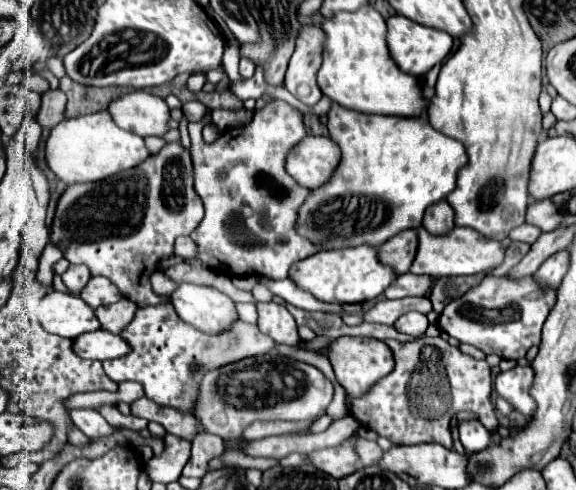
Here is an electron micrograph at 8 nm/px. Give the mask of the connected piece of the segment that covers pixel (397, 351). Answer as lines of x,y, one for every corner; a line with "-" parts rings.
420,337
406,343
386,339
386,345
392,349
396,361
392,371
394,381
378,381
362,397
346,395
346,409
362,427
376,431
396,445
440,443
446,449
452,449
450,421
460,411
480,415
488,429
498,427
496,411
490,401
490,365
486,361
464,355
442,337

